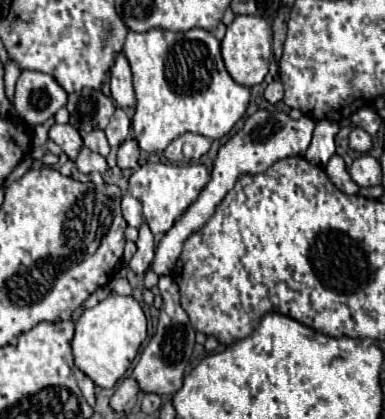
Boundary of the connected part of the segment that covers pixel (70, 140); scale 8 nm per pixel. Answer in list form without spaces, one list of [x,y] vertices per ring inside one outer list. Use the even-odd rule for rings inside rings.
[[[55,123],[49,129],[49,139],[55,141],[69,155],[69,159],[75,159],[79,149],[81,149],[81,145],[83,145],[83,139],[81,139],[79,131],[69,123],[67,125],[57,125]]]

